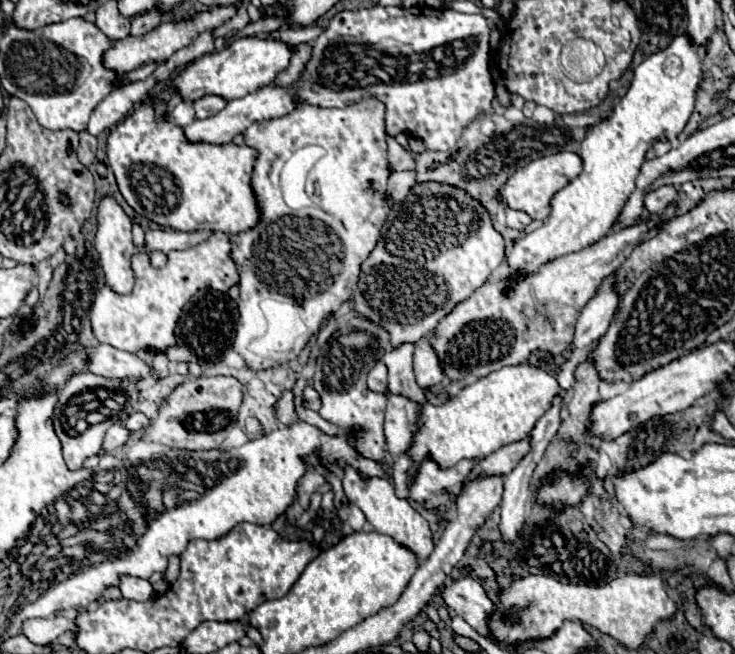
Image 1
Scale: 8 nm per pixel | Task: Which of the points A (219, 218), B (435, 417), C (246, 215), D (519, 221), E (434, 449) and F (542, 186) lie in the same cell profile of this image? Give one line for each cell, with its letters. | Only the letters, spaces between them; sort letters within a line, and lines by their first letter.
A C
B E
D
F

